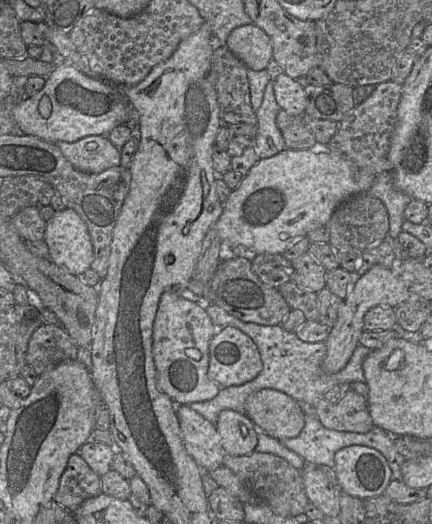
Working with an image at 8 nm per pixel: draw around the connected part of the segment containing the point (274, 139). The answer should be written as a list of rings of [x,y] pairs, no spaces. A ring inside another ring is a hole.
[[[274,81],[266,85],[261,106],[255,112],[257,117],[253,147],[260,159],[272,157],[286,149],[282,131],[276,124],[280,107],[274,94]]]

